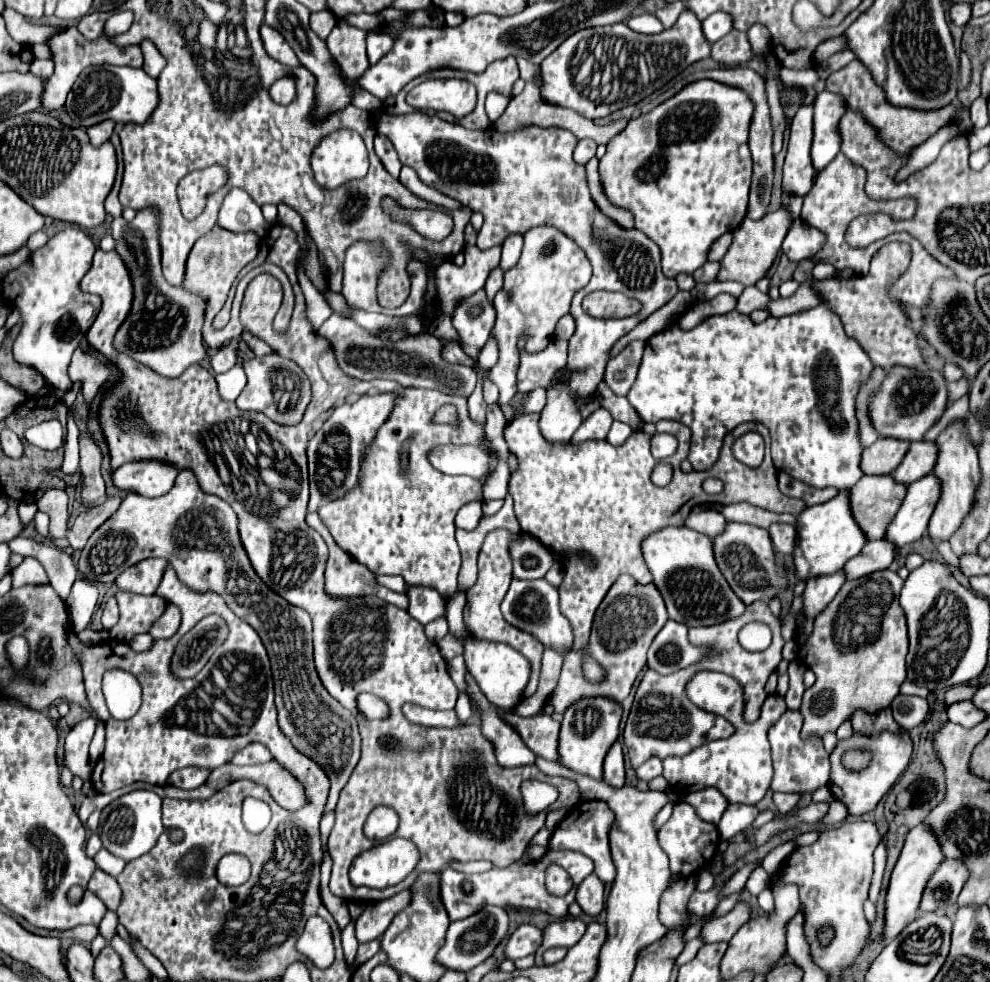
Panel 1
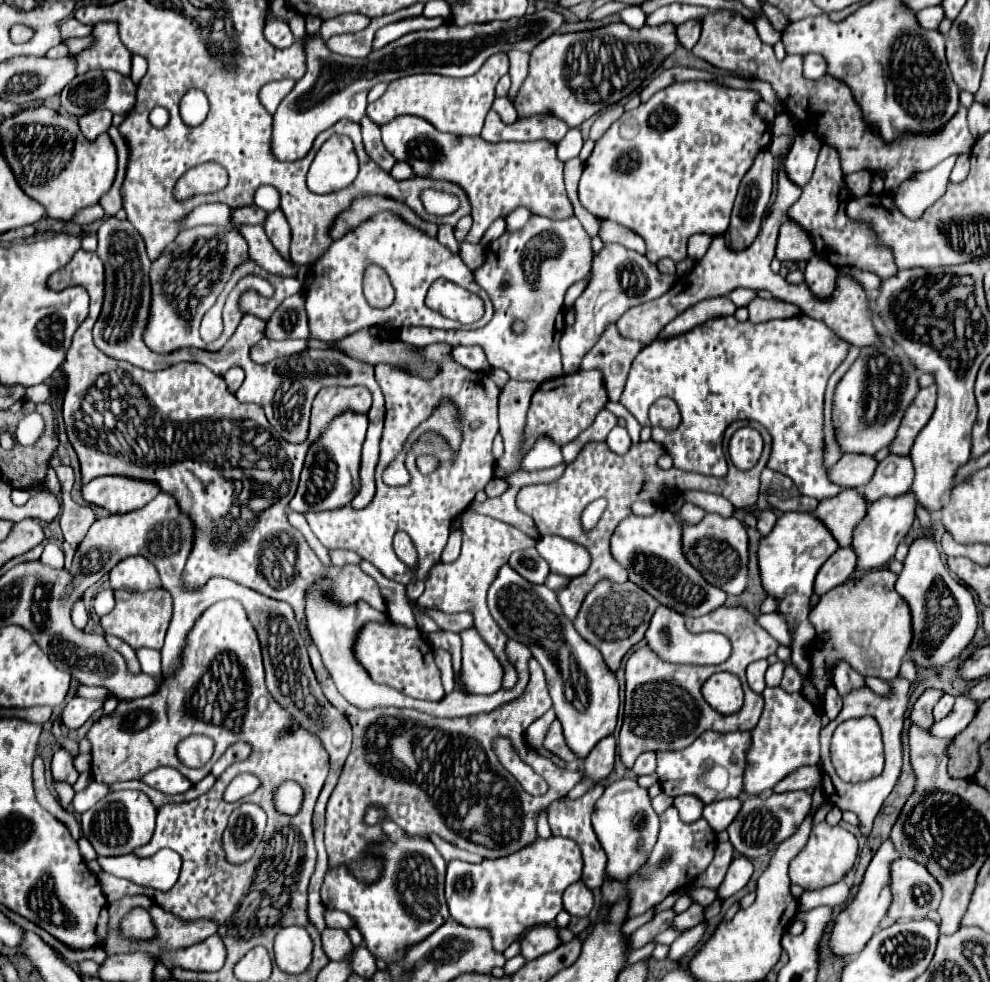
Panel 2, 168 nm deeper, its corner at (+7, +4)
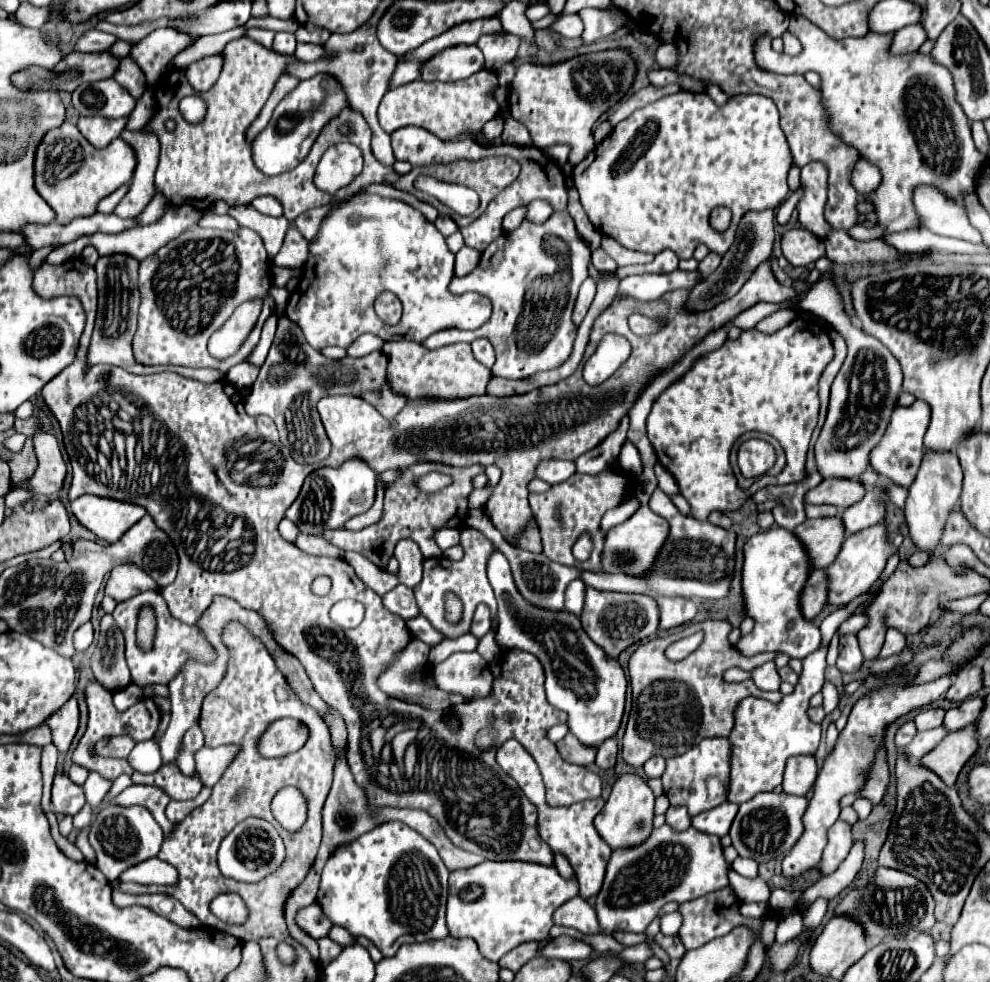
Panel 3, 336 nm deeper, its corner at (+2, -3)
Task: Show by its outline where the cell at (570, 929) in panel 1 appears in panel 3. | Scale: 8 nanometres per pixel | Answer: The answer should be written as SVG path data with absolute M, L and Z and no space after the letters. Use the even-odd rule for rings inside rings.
M663 825L639 847L613 851L605 883L595 905L601 933L643 933L665 903L677 899L697 899L697 893L713 893L727 885L727 863L717 835L707 835L695 827L681 833Z

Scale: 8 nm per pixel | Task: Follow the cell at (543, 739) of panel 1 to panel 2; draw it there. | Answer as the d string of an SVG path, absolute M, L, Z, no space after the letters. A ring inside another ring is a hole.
M558 720L552 724L552 728L550 728L550 732L548 732L546 740L544 740L544 746L546 746L550 752L554 752L556 756L560 756L562 760L566 760L566 762L576 760L576 754L568 748L568 744L566 744L566 740L564 740L562 726L560 726Z

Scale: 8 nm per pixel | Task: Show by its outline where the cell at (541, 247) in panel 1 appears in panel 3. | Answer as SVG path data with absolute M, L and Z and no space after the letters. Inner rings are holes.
M553 213L539 225L523 221L515 231L503 233L483 251L473 273L453 277L449 283L453 293L475 291L489 297L493 303L491 319L475 331L439 331L423 341L423 347L439 349L443 345L473 343L475 339L485 337L497 353L497 361L491 371L505 379L529 379L535 373L561 367L573 351L577 327L571 321L571 311L579 287L589 275L589 263L591 249L585 239L577 235L569 213Z

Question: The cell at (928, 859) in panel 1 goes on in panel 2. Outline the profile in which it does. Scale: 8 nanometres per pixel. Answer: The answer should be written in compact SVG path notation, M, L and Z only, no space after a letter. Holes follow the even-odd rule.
M886 840L872 856L872 860L864 872L864 880L860 882L852 900L834 918L834 926L832 926L830 942L828 942L834 956L838 956L838 958L856 956L868 944L876 926L886 916L886 908L890 906L890 870L888 870L888 866L890 866L890 860L894 860L894 858L898 858L898 852L894 852L894 846L890 844L890 840Z

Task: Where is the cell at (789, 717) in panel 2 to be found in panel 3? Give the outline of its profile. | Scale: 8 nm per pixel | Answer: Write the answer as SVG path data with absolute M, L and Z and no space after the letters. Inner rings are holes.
M899 553L891 556L887 565L879 578L874 582L872 587L855 598L847 605L835 609L833 613L829 613L823 623L821 623L821 635L823 635L823 643L817 651L813 651L811 655L807 655L803 659L803 671L799 677L799 683L795 685L795 691L785 695L779 703L769 703L763 699L755 699L755 697L747 697L739 703L737 711L735 711L735 729L731 733L731 785L729 785L729 801L731 803L745 803L751 797L755 797L757 793L763 791L773 791L777 785L781 785L783 781L783 771L785 771L785 763L789 757L795 755L815 755L819 741L821 741L821 725L813 723L807 715L809 709L809 699L821 691L823 679L825 679L825 657L827 657L827 647L835 635L835 631L839 629L839 625L849 619L857 607L866 601L871 595L876 593L900 562Z

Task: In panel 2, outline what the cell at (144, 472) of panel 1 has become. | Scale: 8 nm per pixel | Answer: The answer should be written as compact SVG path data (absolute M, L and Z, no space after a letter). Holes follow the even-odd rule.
M102 476L82 486L82 498L90 506L106 508L110 514L126 514L146 506L158 494L152 482L132 480L124 476Z

